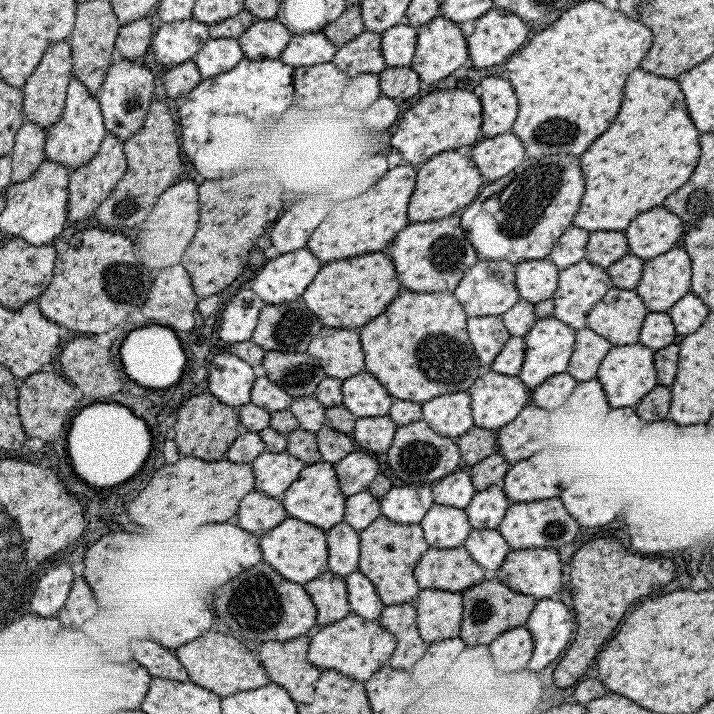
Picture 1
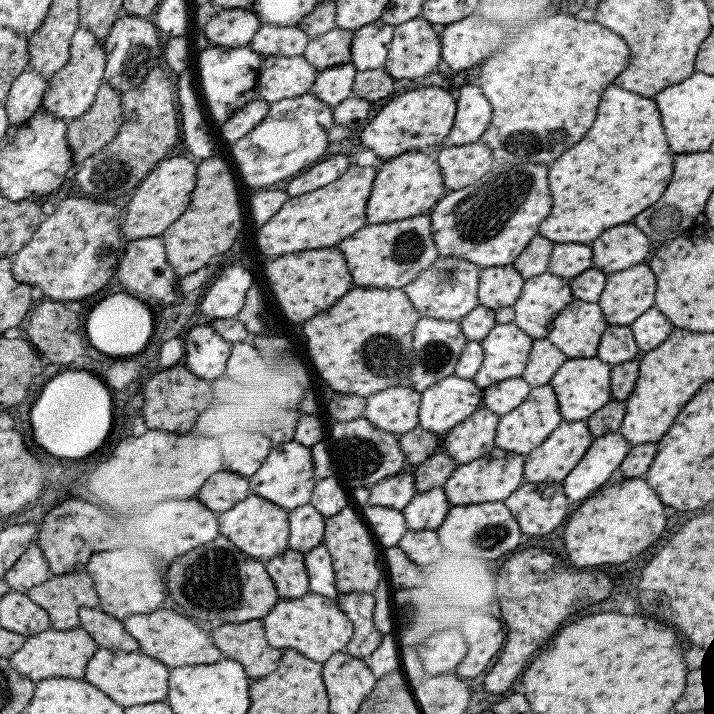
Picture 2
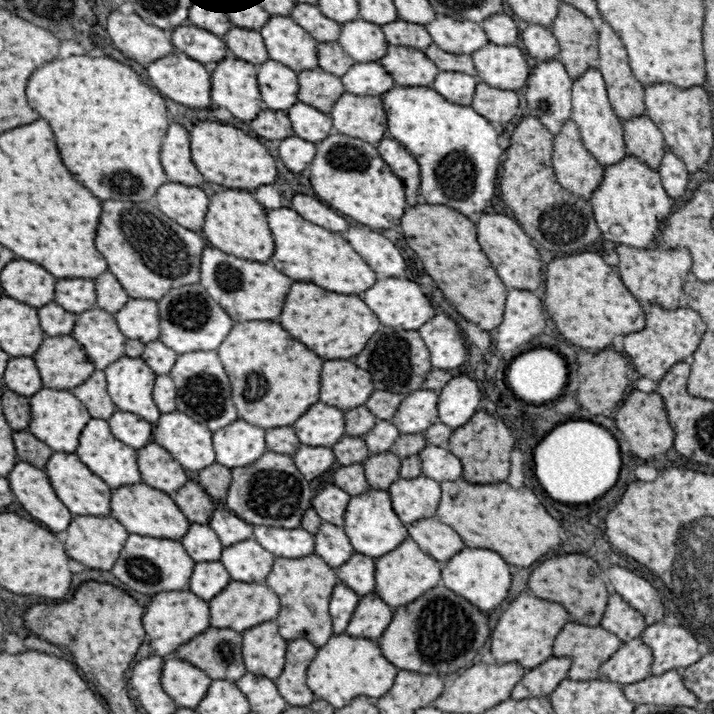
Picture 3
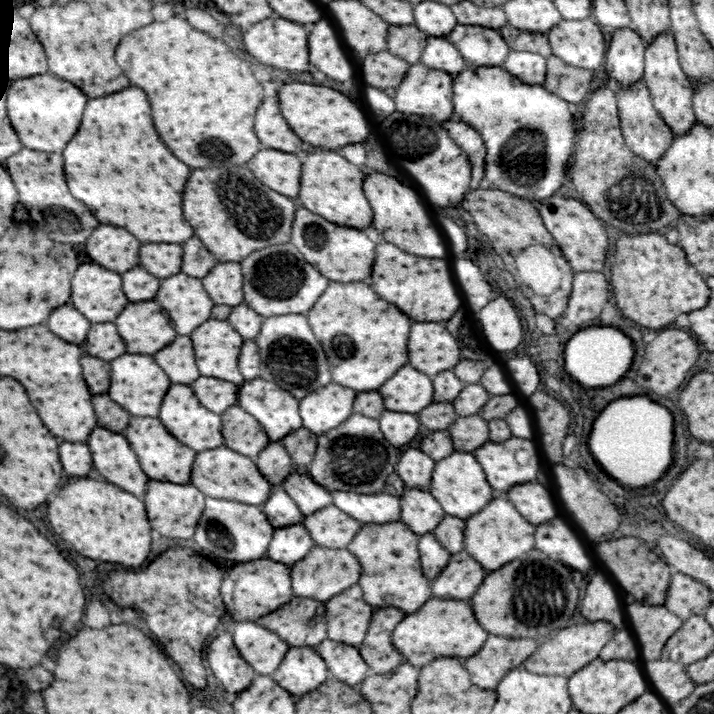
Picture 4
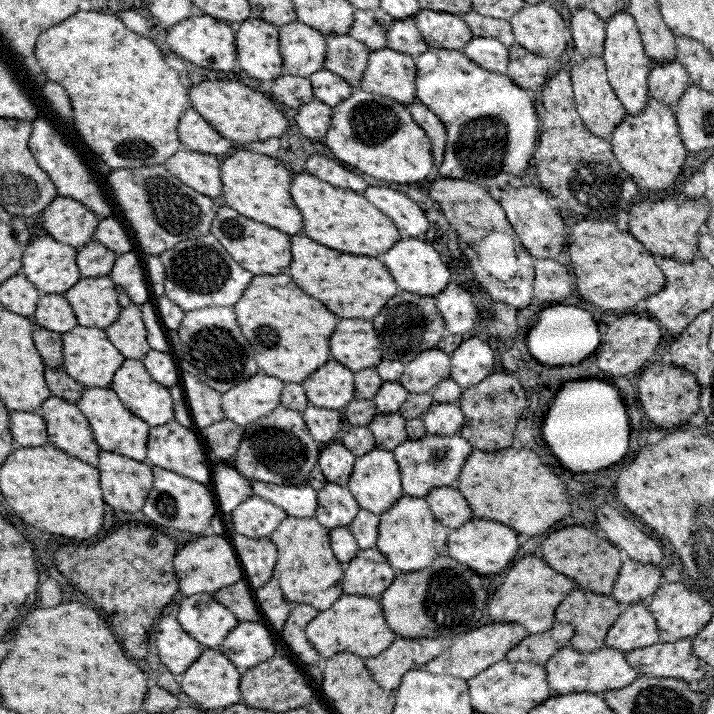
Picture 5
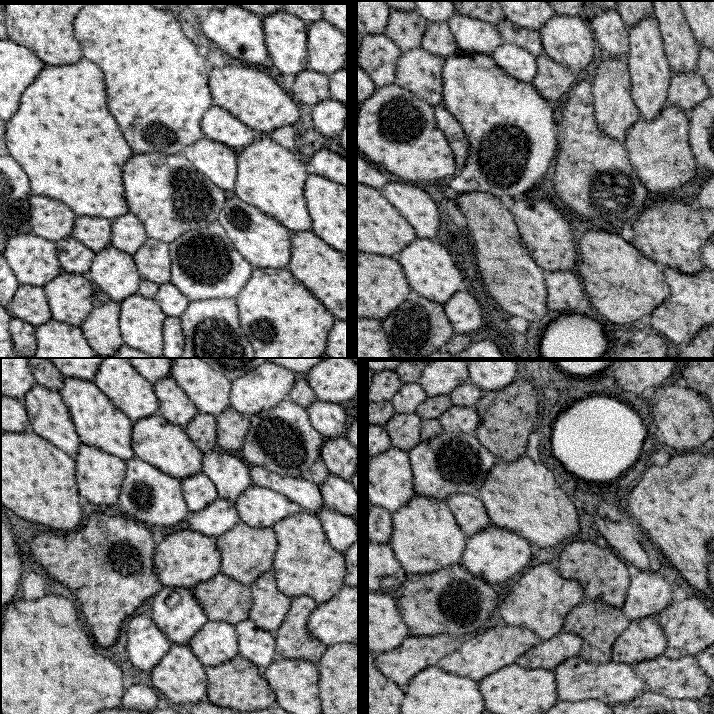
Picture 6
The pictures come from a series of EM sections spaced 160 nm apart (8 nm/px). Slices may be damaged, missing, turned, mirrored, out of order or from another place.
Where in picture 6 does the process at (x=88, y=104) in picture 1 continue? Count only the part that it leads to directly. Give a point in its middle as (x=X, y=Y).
(x=650, y=72)

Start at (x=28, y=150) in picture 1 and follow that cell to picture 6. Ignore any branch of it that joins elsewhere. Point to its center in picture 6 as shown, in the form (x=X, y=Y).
(x=686, y=91)

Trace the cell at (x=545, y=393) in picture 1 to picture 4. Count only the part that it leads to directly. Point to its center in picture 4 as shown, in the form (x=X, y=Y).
(x=215, y=394)

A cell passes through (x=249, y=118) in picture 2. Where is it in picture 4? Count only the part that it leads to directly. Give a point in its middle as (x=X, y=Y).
(x=467, y=139)

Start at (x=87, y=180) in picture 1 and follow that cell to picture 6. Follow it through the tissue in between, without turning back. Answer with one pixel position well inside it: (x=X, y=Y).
(x=614, y=112)

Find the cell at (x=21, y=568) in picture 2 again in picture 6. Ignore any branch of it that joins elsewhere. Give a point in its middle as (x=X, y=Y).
(x=647, y=594)

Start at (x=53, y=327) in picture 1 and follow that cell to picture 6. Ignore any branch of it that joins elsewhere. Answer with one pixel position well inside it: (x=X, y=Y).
(x=695, y=300)

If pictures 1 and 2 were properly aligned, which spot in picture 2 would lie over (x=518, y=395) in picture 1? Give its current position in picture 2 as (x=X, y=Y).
(x=466, y=402)

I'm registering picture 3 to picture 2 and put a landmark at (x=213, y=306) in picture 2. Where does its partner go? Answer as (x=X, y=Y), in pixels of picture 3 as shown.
(x=456, y=360)

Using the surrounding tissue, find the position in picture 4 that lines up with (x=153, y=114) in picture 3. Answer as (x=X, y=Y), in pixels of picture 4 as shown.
(x=247, y=79)

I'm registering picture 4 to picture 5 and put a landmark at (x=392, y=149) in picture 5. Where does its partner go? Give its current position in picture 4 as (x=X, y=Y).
(x=431, y=164)

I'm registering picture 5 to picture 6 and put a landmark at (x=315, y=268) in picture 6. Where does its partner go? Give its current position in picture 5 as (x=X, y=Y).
(x=311, y=267)

